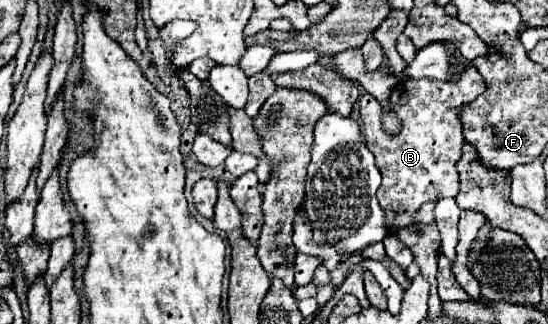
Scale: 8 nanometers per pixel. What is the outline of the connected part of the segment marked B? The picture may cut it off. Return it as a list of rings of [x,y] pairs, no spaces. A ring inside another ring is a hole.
[[[466,67],[458,79],[458,83],[444,83],[444,81],[434,81],[434,79],[418,79],[418,81],[400,81],[394,87],[394,93],[390,97],[394,113],[402,119],[402,131],[394,137],[386,135],[380,127],[380,113],[382,107],[380,103],[370,95],[364,93],[360,99],[360,121],[364,127],[364,141],[368,149],[376,155],[376,167],[382,173],[382,185],[378,189],[378,201],[386,217],[386,227],[388,229],[410,229],[414,225],[416,217],[414,213],[426,203],[442,197],[456,197],[458,195],[458,171],[456,163],[462,157],[462,145],[464,145],[464,135],[462,135],[462,123],[458,121],[458,113],[462,107],[472,103],[478,95],[486,91],[486,81],[484,77],[476,71]]]

